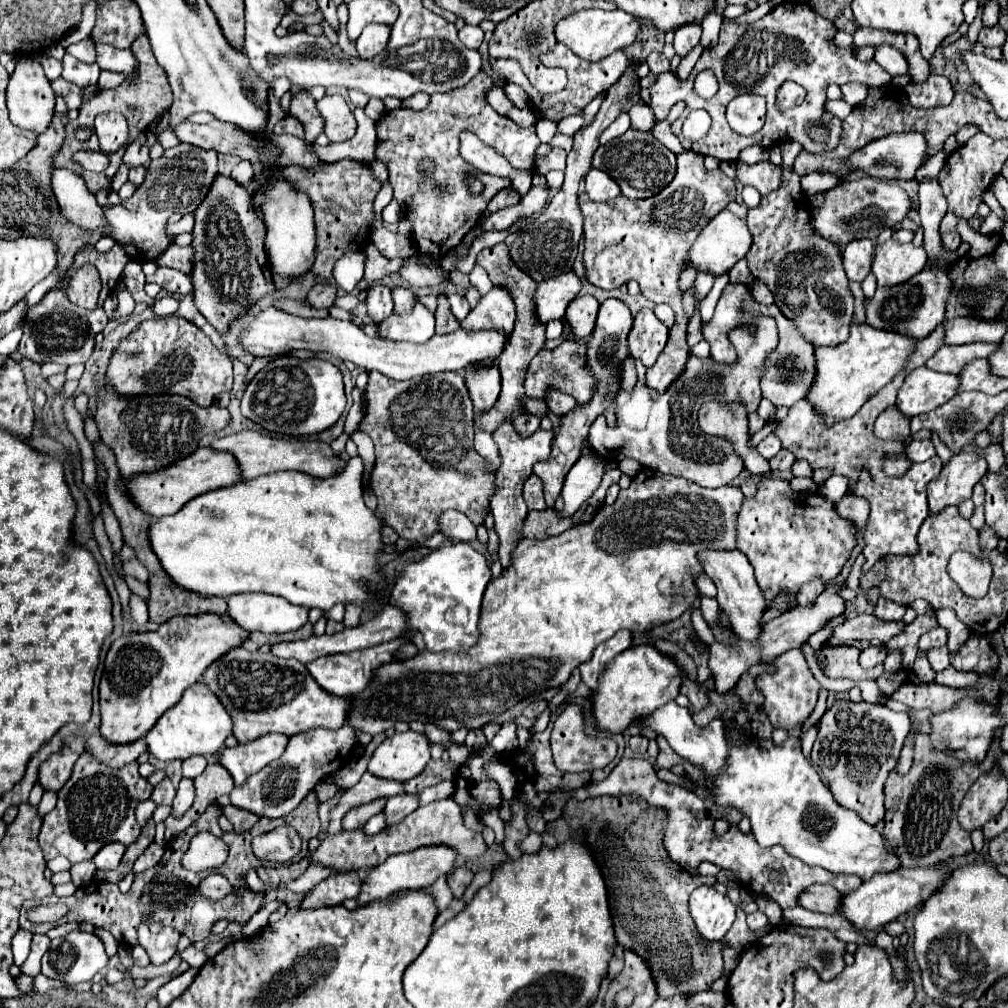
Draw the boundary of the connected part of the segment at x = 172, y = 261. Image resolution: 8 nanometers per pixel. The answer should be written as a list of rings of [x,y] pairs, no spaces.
[[[171,245],[159,259],[157,259],[159,265],[165,265],[165,267],[173,267],[173,269],[179,269],[183,273],[189,273],[191,271],[191,247],[177,247],[177,245]]]

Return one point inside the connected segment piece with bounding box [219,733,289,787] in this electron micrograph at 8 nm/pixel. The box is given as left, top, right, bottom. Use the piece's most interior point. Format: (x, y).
(243, 761)

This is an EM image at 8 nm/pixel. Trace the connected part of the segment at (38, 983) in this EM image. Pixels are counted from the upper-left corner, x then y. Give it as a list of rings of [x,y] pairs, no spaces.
[[[39,973],[33,981],[35,981],[35,991],[39,991],[39,993],[47,993],[47,991],[53,991],[53,989],[67,989],[67,985],[63,981],[49,979],[43,973]]]

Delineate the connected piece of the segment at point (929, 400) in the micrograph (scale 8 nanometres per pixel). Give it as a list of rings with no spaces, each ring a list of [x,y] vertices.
[[[925,365],[917,367],[905,377],[905,383],[897,393],[897,407],[909,417],[929,413],[949,401],[957,393],[959,383],[959,375],[939,373]]]

